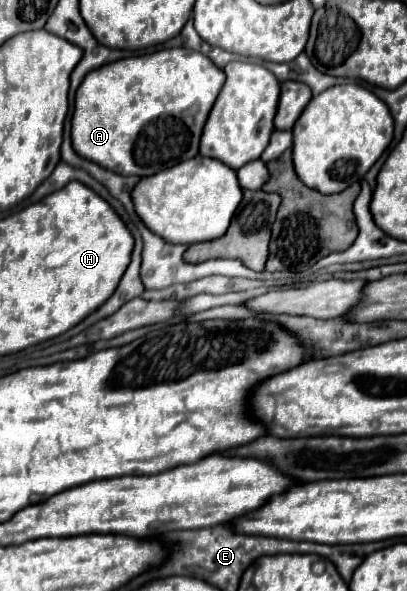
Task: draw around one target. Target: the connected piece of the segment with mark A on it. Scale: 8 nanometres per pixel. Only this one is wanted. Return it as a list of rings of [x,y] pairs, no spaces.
[[[165,48],[91,70],[75,94],[75,112],[71,120],[73,150],[81,158],[123,176],[151,176],[175,166],[177,162],[189,160],[199,154],[199,138],[223,82],[225,74],[221,68],[217,68],[207,56],[195,54],[187,48]]]

